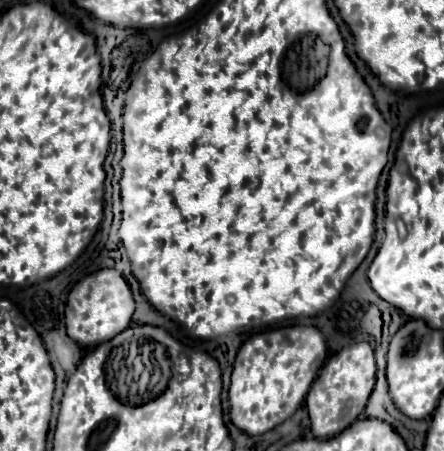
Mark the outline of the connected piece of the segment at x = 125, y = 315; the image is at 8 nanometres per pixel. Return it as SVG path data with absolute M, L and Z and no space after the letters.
M105 268L95 274L85 276L73 286L65 306L65 326L67 336L83 348L95 348L101 342L109 342L123 330L131 326L131 316L135 312L135 300L121 272L115 268Z

